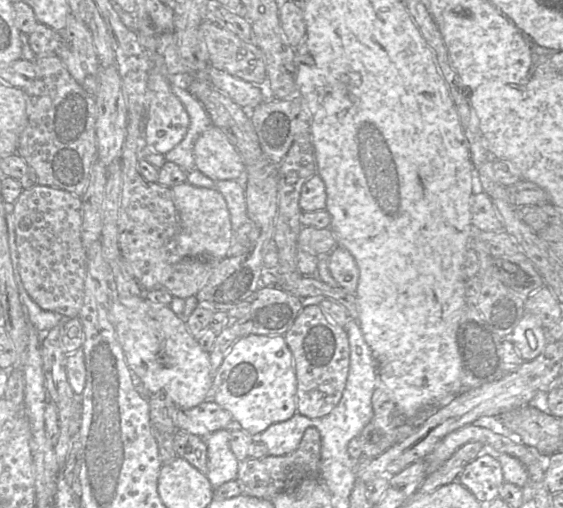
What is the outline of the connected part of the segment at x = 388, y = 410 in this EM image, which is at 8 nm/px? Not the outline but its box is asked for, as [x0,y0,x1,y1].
[358,388,408,459]

